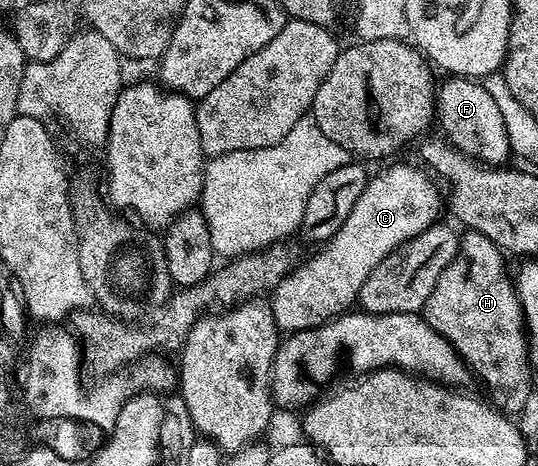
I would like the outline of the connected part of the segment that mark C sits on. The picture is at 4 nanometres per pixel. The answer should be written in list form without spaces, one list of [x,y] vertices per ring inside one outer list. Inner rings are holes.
[[[399,161],[396,165],[387,165],[379,174],[368,180],[365,191],[361,191],[361,199],[353,203],[353,211],[345,218],[345,223],[336,231],[331,240],[322,246],[320,253],[315,253],[303,266],[292,268],[287,276],[282,277],[270,290],[269,300],[271,310],[275,316],[277,327],[287,335],[298,333],[301,329],[309,329],[318,325],[324,319],[330,319],[344,311],[350,310],[356,304],[361,283],[369,279],[369,275],[399,245],[405,244],[409,239],[421,235],[431,224],[432,218],[427,218],[427,205],[435,201],[434,180],[427,181],[429,173],[422,164],[406,165]]]

